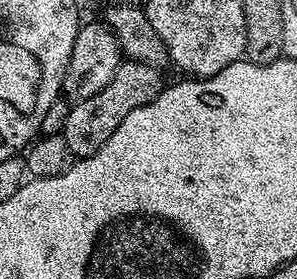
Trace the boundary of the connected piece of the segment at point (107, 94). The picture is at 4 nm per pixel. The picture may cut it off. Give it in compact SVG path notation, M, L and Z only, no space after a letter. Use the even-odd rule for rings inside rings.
M121 60L118 71L114 71L114 79L98 91L98 95L90 95L90 99L75 102L66 115L63 130L66 147L70 147L73 158L79 159L94 155L118 131L118 123L130 115L130 111L138 111L138 107L146 107L163 89L166 81L160 78L161 70L155 65L138 63L137 61Z

